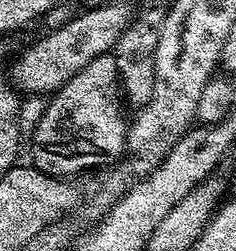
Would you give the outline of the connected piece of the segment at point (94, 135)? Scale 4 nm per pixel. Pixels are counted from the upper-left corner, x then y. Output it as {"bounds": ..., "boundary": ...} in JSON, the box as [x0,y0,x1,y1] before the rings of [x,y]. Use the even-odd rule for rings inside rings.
{"bounds":[30,55,128,178],"boundary":[[[114,55],[98,56],[89,62],[65,86],[61,86],[47,101],[47,109],[37,122],[37,130],[30,136],[31,160],[30,163],[40,172],[46,172],[48,176],[60,178],[70,177],[70,172],[83,172],[86,168],[99,168],[110,160],[118,161],[124,155],[127,146],[128,117],[123,117],[124,101],[121,99],[121,85],[119,83],[119,71]]]}

